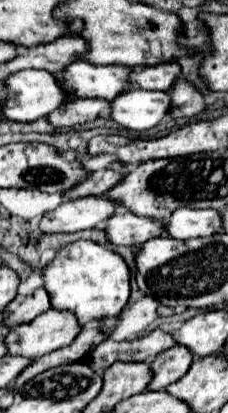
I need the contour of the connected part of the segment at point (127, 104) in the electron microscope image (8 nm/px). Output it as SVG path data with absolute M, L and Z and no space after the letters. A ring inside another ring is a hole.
M130 88L120 92L110 102L110 118L128 130L154 128L170 108L170 96L166 92L150 92L142 88Z

